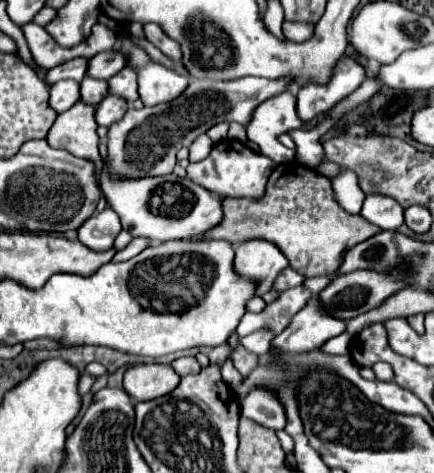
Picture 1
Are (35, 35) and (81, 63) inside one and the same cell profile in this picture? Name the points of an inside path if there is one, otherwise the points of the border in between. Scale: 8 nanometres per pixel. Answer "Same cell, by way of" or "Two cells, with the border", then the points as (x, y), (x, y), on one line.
Two cells, with the border (47, 71), (77, 57)

